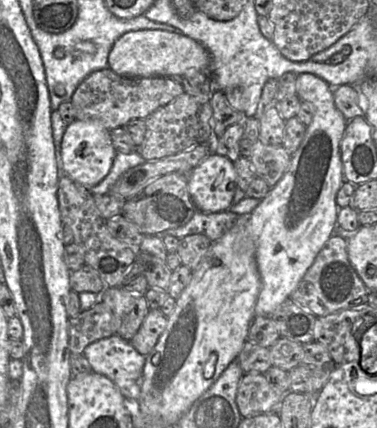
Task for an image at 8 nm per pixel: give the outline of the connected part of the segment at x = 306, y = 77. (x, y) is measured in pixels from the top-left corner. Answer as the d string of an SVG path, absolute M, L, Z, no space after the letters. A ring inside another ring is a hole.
M301 73L296 79L296 95L313 108L313 118L304 138L292 154L288 170L269 194L248 216L248 233L255 243L255 257L261 287L255 305L255 316L270 316L297 288L328 239L333 235L339 207L337 193L344 183L340 143L348 123L334 103L334 87L311 73Z

